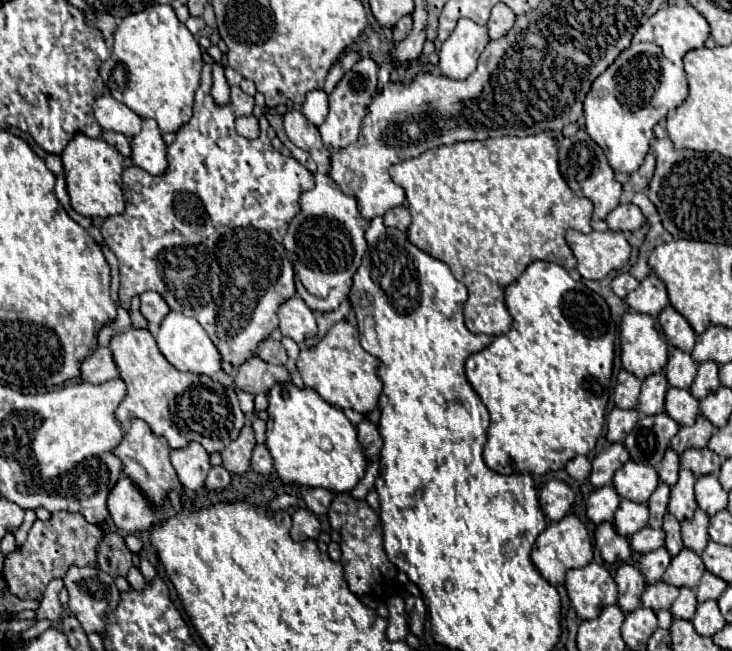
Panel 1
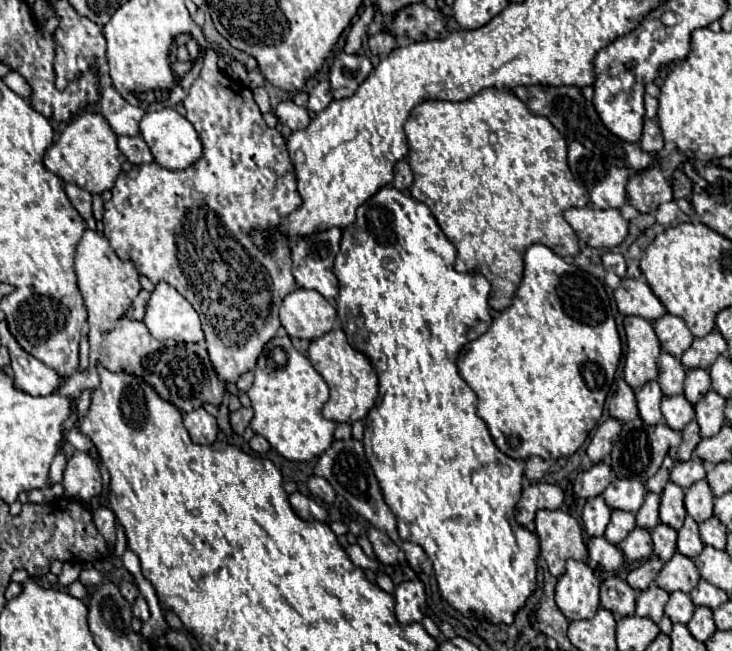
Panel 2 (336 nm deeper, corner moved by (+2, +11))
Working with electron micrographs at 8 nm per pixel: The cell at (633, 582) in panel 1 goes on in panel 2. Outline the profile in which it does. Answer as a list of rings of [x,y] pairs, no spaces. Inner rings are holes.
[[[610,576],[600,586],[600,604],[620,616],[632,616],[636,602],[636,590],[628,586],[626,580]]]

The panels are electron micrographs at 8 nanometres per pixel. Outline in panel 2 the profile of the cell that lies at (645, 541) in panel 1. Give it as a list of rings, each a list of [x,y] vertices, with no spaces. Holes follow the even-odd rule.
[[[634,528],[618,546],[628,560],[646,560],[652,554],[652,536],[644,528]]]

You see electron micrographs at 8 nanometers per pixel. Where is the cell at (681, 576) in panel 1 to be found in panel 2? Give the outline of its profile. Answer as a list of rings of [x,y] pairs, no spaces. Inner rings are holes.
[[[676,552],[666,564],[664,568],[658,572],[656,576],[656,586],[664,588],[666,592],[690,592],[700,580],[700,572],[694,564],[692,558]]]

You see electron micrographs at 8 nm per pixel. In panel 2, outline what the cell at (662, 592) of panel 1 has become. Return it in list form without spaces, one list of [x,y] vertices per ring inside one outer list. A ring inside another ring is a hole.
[[[652,584],[648,590],[642,590],[636,600],[636,614],[650,618],[658,624],[658,620],[664,616],[664,606],[668,602],[668,592]]]

